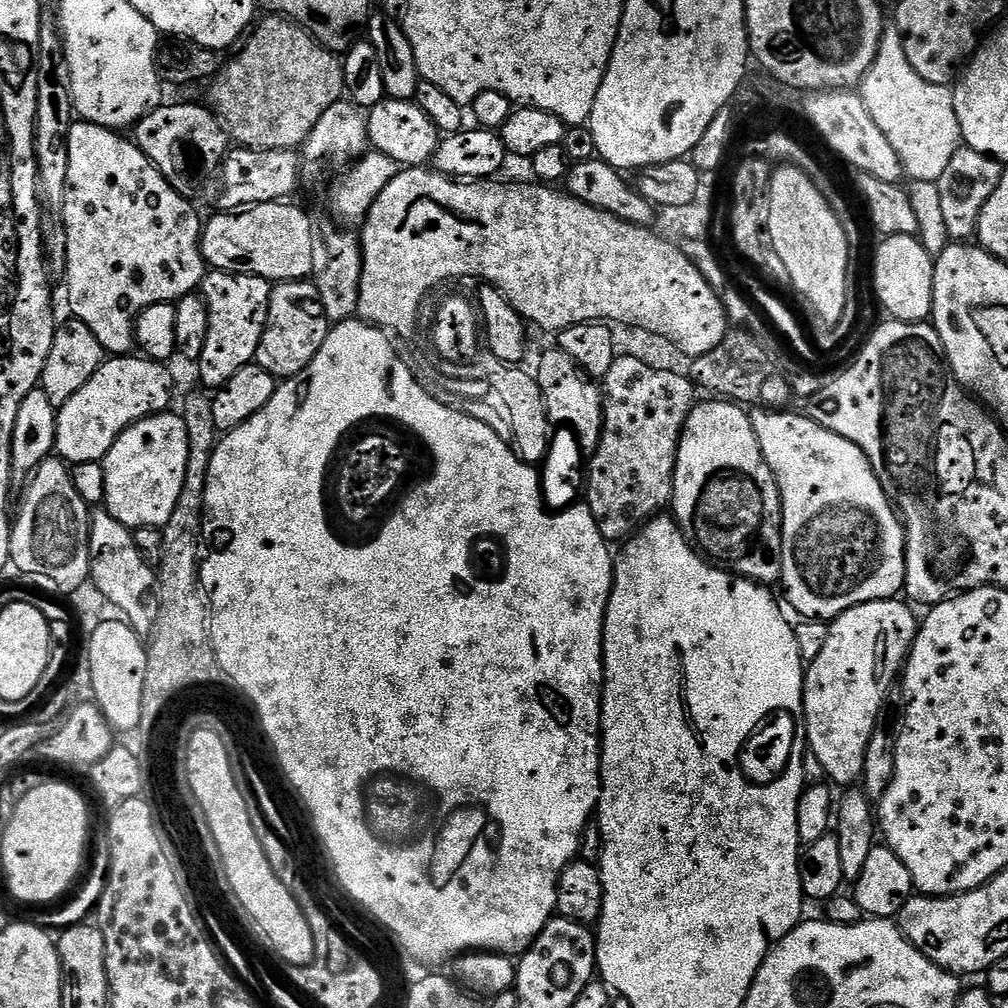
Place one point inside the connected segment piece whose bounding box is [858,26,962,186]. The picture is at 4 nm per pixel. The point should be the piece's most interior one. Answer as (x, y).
(918, 118)

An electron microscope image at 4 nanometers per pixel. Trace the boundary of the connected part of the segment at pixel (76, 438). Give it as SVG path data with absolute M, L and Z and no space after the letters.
M140 354L112 356L57 411L55 455L69 465L101 462L117 438L131 424L157 412L169 411L172 400L172 376L159 360Z

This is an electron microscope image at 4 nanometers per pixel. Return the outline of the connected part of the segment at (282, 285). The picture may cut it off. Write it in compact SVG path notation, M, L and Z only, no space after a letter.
M290 280L280 282L272 289L270 306L268 307L268 321L262 334L262 342L256 351L255 363L260 364L277 378L297 376L305 366L314 358L314 354L320 352L322 342L326 342L330 322L322 310L322 302L318 298L318 290L315 283L308 280Z

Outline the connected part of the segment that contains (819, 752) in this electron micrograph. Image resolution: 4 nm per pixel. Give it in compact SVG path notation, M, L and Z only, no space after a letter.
M871 600L836 617L827 625L824 645L804 673L802 732L808 735L806 748L814 752L833 785L852 786L861 779L874 722L878 722L888 691L897 683L916 640L918 616L901 600Z

